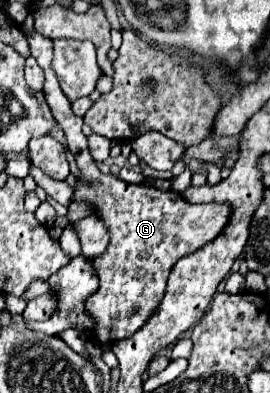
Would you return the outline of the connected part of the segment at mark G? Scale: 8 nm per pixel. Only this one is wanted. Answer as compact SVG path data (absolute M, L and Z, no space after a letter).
M33 32L27 40L31 46L31 56L35 56L39 66L45 70L43 94L47 104L63 128L67 148L75 156L75 162L81 170L73 192L73 202L89 204L109 230L107 250L91 258L91 264L99 276L99 290L85 300L85 310L95 322L89 338L101 348L107 344L111 346L135 334L147 322L165 294L167 276L175 262L211 242L223 230L231 212L223 204L189 204L175 190L159 190L147 184L127 184L111 174L103 174L89 154L87 140L81 130L83 118L73 114L71 102L61 92L59 80L51 70L53 42L39 36L37 32Z

